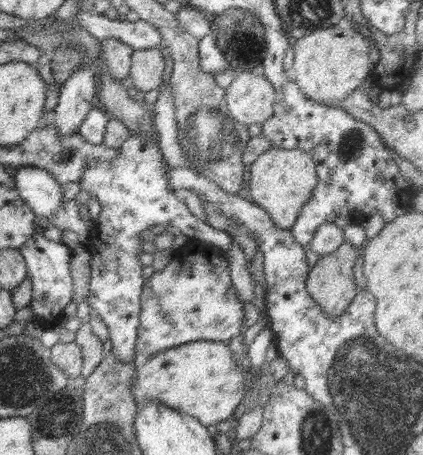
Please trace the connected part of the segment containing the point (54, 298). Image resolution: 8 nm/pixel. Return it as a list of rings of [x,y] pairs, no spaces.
[[[34,232],[25,244],[18,248],[23,255],[27,267],[27,276],[31,279],[32,297],[30,308],[35,317],[35,322],[47,322],[49,326],[53,324],[63,325],[65,323],[64,308],[72,302],[74,294],[74,284],[70,271],[72,252],[70,248],[62,242],[57,243],[49,240],[43,232]]]

